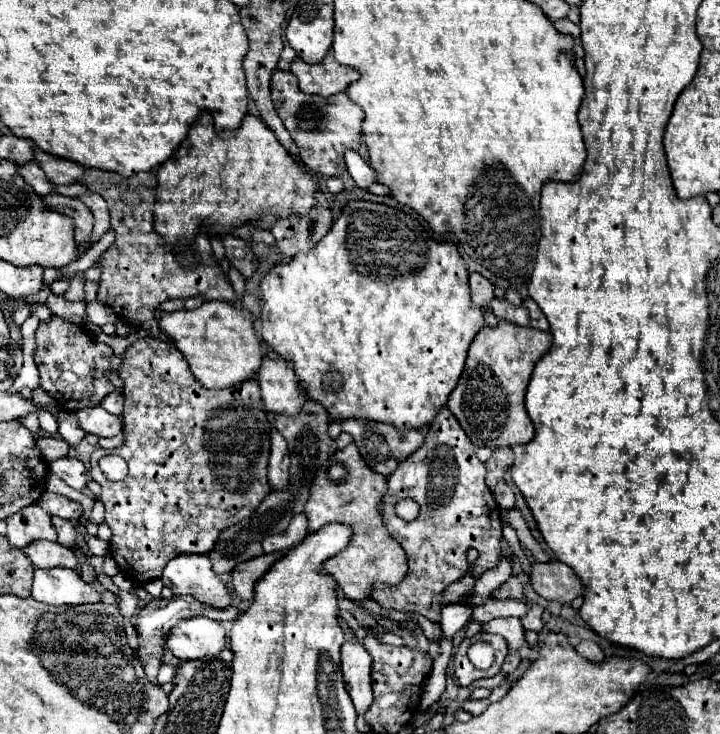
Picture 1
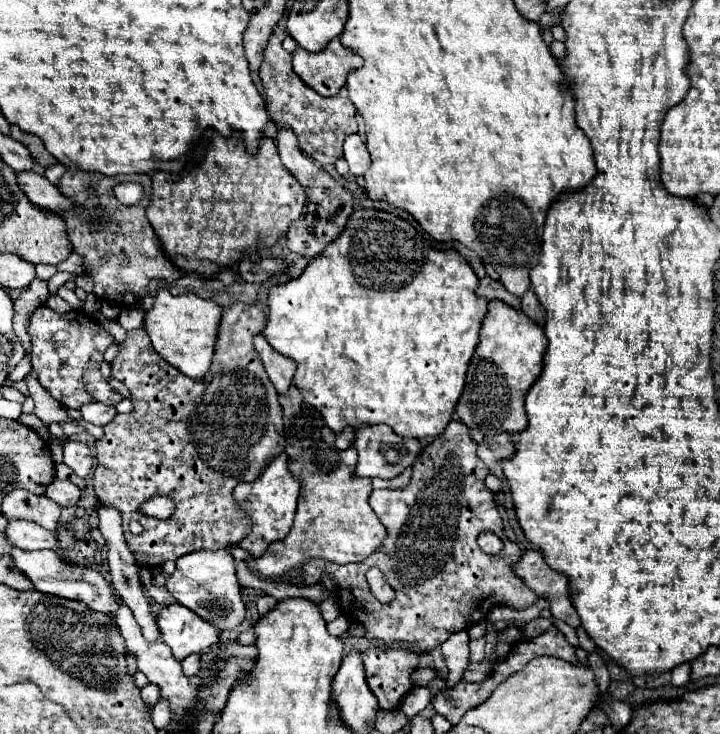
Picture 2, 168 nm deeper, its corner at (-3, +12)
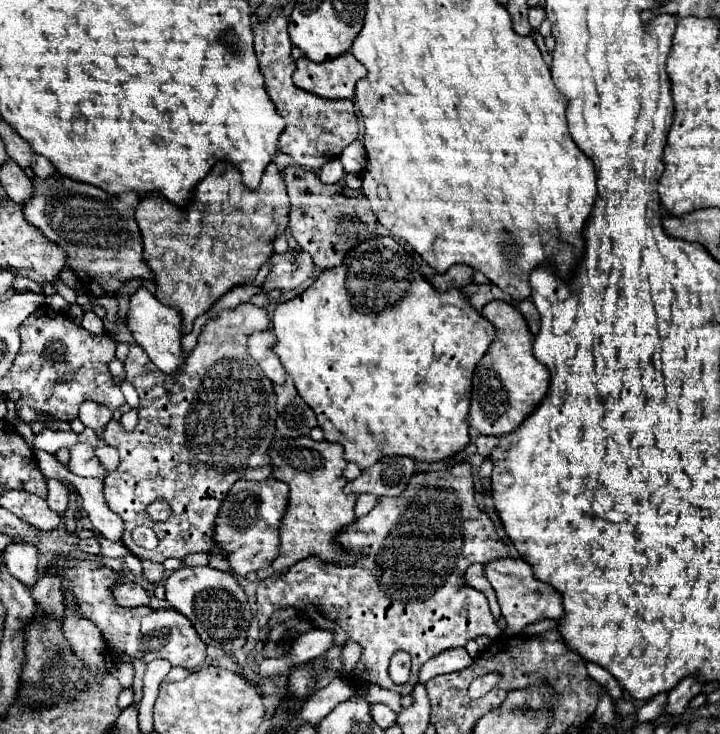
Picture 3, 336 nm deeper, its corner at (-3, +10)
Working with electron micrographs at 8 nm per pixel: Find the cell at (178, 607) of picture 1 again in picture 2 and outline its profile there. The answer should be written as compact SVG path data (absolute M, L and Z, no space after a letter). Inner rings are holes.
M151 586L151 588L147 590L147 594L149 594L157 604L161 604L161 606L169 606L169 604L175 602L173 596L169 596L169 590L167 590L165 586Z

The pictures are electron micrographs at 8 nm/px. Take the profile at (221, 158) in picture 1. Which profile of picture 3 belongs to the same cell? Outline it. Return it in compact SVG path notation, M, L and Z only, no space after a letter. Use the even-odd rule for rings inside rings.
M217 164L211 174L195 188L193 200L185 206L173 206L161 196L147 196L139 202L135 220L139 224L143 236L143 258L149 270L155 274L157 284L157 300L165 306L177 308L181 314L181 332L189 334L193 330L193 320L203 316L225 292L235 286L251 284L261 268L261 264L273 254L273 238L287 228L289 220L289 196L285 190L285 182L275 164L263 174L261 188L249 190L241 184L241 174L231 164Z

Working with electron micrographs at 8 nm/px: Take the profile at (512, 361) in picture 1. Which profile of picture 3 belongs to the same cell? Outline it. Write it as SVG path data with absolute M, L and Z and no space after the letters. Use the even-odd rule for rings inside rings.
M493 300L481 310L481 316L495 326L497 336L475 368L469 424L479 434L503 436L517 430L525 416L547 396L549 370L533 356L533 336L515 306L503 300Z

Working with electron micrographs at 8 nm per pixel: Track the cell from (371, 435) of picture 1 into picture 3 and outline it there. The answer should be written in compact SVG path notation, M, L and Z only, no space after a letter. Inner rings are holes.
M383 458L371 470L363 470L361 476L353 482L347 482L345 494L373 494L375 498L395 498L399 496L409 478L415 472L415 462L411 458Z

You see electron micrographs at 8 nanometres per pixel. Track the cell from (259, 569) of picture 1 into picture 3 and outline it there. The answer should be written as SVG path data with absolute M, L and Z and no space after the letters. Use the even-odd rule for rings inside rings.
M277 434L269 446L269 458L273 466L273 478L289 486L289 504L279 526L279 556L273 560L273 568L283 572L295 562L307 556L319 556L337 564L353 564L355 554L341 552L335 546L335 534L355 522L355 494L345 494L343 470L347 466L343 458L343 446L331 442L315 442L309 436L287 438Z

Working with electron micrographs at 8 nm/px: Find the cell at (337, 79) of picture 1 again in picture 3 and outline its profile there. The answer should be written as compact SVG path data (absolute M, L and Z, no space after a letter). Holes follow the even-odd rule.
M343 54L341 58L333 58L331 62L323 64L301 58L297 60L293 82L297 88L317 94L321 98L351 100L355 96L357 80L365 78L365 74L365 66L353 54Z

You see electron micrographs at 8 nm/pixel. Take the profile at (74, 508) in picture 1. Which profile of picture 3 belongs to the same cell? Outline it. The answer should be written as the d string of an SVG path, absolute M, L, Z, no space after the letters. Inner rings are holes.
M49 478L47 480L47 504L49 504L49 508L53 510L53 512L57 512L57 514L65 514L65 510L67 510L67 500L69 500L69 490L59 482L59 480L53 480L53 478Z

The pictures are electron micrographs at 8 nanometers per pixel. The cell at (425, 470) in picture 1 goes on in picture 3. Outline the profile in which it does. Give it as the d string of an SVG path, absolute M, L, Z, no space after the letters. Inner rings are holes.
M467 462L457 464L449 470L439 472L425 472L417 474L409 480L409 486L405 492L397 498L381 498L377 506L363 518L357 518L351 526L343 528L337 534L335 544L347 552L359 554L357 562L351 566L337 566L329 564L321 558L305 558L291 566L287 572L275 574L271 578L265 578L257 584L257 620L259 620L259 640L265 642L269 636L269 620L273 612L295 608L297 612L303 612L305 618L313 622L315 628L333 632L333 646L325 652L323 660L327 662L327 668L331 672L337 672L345 680L349 680L355 688L363 688L369 684L395 690L401 696L411 694L417 686L417 674L419 668L435 658L437 654L449 650L449 648L463 648L467 640L473 640L478 636L496 638L502 630L496 625L491 614L487 598L463 584L465 570L473 564L487 564L497 558L507 556L507 546L499 540L493 522L485 512L479 510L475 504L475 490L473 490L473 468ZM345 642L357 642L363 648L363 656L355 670L345 676L343 674L343 656L341 650ZM397 650L405 650L413 658L411 678L407 684L397 686L391 682L387 668L389 660Z

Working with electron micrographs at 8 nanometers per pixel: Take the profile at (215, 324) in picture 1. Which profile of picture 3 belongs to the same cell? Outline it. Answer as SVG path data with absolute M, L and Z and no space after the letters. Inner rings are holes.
M137 288L131 294L127 308L127 328L135 338L135 342L147 352L147 356L159 370L173 374L185 362L185 354L181 352L183 334L181 334L179 312L173 308L165 308L147 288Z

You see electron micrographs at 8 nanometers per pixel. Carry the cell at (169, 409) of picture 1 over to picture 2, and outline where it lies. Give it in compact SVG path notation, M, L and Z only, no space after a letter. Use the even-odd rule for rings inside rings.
M233 304L229 306L225 312L223 312L223 320L221 320L221 334L217 338L217 346L215 346L215 364L213 368L203 376L203 380L193 380L189 376L185 376L183 372L179 372L175 366L171 366L169 362L165 362L161 356L157 356L153 344L149 342L149 336L145 332L145 328L135 328L131 332L127 332L127 338L125 342L121 344L119 348L119 354L115 356L115 360L111 362L111 370L113 370L113 378L121 380L129 392L131 392L131 400L135 404L135 410L131 414L123 414L123 416L115 416L115 420L111 424L107 424L103 430L105 430L105 436L101 440L97 440L97 468L93 472L93 486L95 486L95 494L99 498L101 504L105 506L111 506L115 510L121 512L121 518L123 518L123 534L125 534L125 540L127 540L127 546L129 550L133 552L137 564L141 568L157 568L161 564L165 564L167 560L177 560L179 556L183 554L189 554L189 552L195 552L195 550L221 550L229 544L239 544L249 532L251 532L251 520L249 520L249 514L245 510L241 510L241 506L235 502L233 498L233 488L239 484L239 480L243 482L255 482L263 472L265 468L269 466L269 462L285 450L285 432L283 432L283 412L281 412L281 404L279 404L279 396L261 364L261 358L259 358L259 352L255 350L253 346L253 336L259 334L263 328L265 328L265 314L263 310L257 306L257 304ZM153 496L169 496L173 502L175 502L175 512L171 518L167 520L159 520L159 518L149 518L145 514L139 512L141 504L145 504L147 500L151 500Z

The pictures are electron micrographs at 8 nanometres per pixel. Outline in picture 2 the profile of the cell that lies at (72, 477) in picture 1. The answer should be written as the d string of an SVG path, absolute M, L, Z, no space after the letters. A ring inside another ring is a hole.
M67 440L63 444L63 462L81 478L85 478L93 466L93 456L87 444Z

